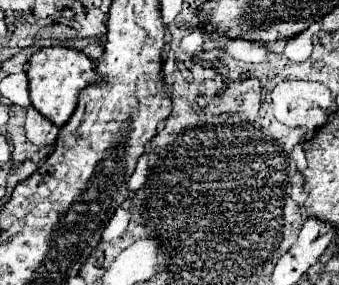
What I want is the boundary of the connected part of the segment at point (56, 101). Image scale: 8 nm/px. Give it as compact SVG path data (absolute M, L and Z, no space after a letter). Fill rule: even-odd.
M54 46L54 48L42 48L38 50L32 60L30 60L30 68L28 68L28 82L30 82L30 102L32 106L44 114L48 120L56 122L56 126L64 126L72 112L78 106L78 96L84 88L92 86L98 82L98 72L96 72L96 64L84 56L78 50L70 50L64 46Z

